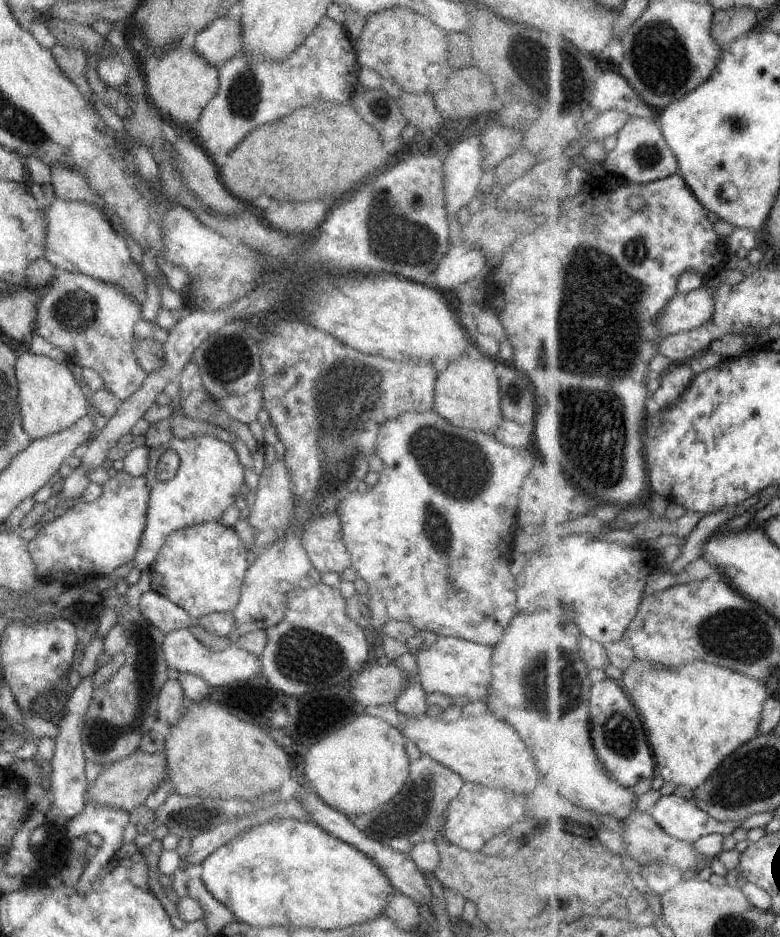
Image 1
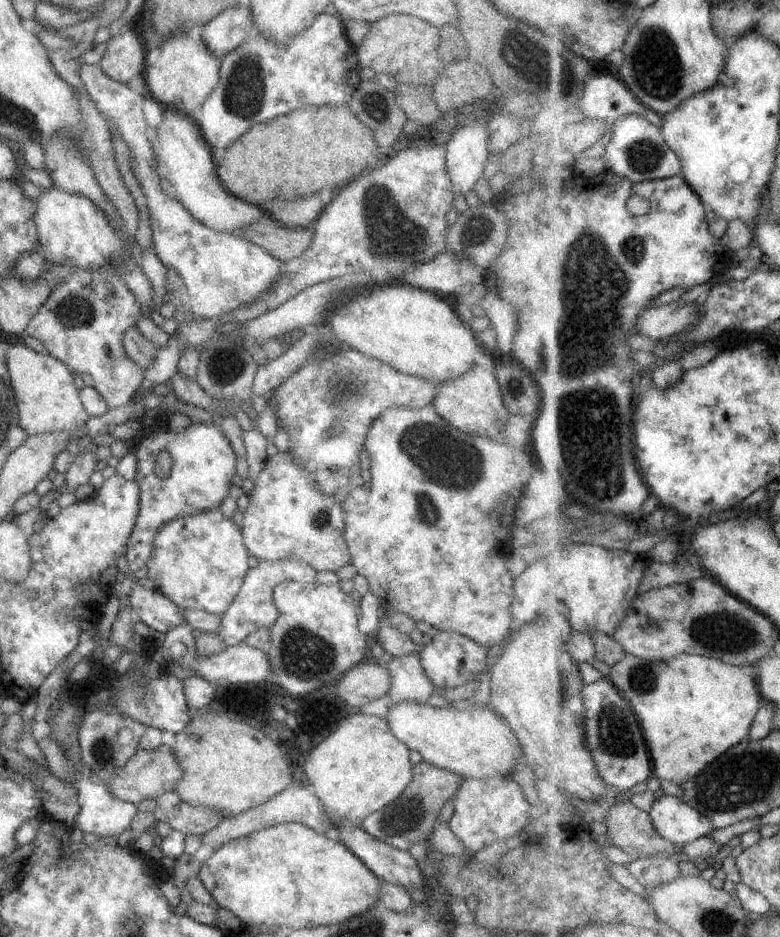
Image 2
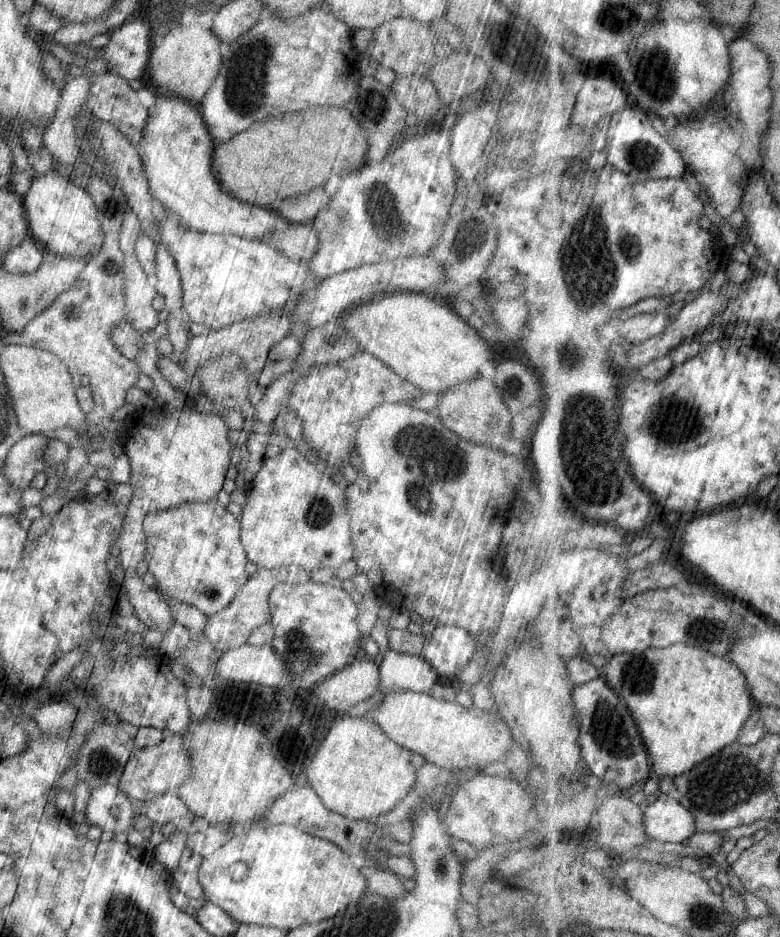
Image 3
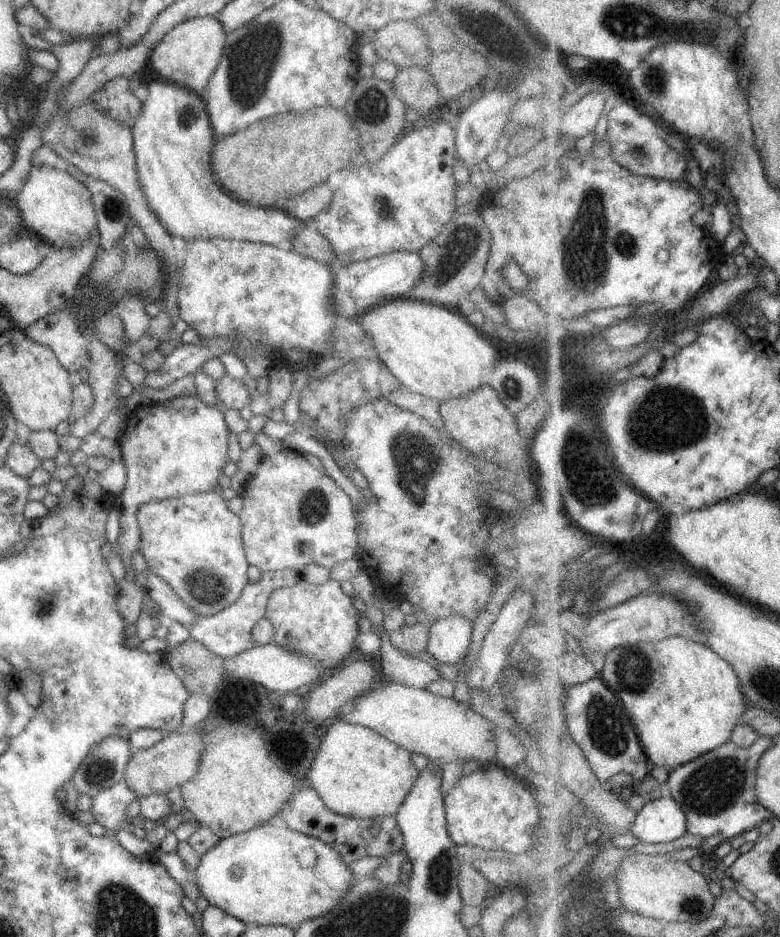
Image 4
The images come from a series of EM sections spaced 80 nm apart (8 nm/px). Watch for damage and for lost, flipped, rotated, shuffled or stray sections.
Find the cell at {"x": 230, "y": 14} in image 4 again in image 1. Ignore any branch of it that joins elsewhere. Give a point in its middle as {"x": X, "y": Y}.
{"x": 219, "y": 40}

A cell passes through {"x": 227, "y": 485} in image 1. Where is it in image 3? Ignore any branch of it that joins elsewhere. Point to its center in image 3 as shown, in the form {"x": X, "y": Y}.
{"x": 177, "y": 458}

